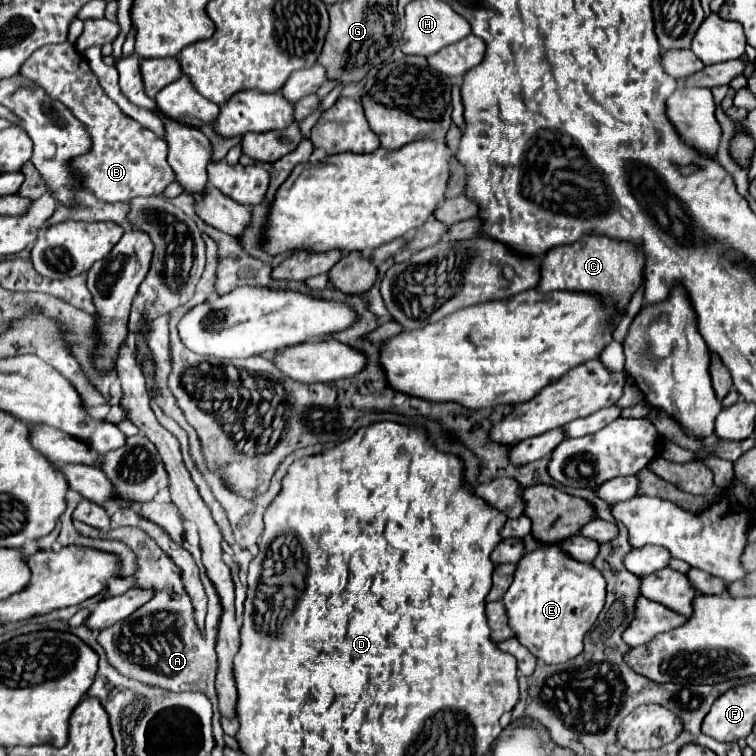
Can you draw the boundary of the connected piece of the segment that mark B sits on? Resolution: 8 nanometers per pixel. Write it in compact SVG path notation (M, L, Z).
M66 41L42 46L27 59L19 72L43 86L51 98L63 102L85 124L93 138L93 146L89 154L73 160L73 166L81 174L85 188L99 200L129 202L139 196L159 196L165 186L175 180L175 172L167 164L167 142L121 112L121 108L103 92L97 76L74 44Z

